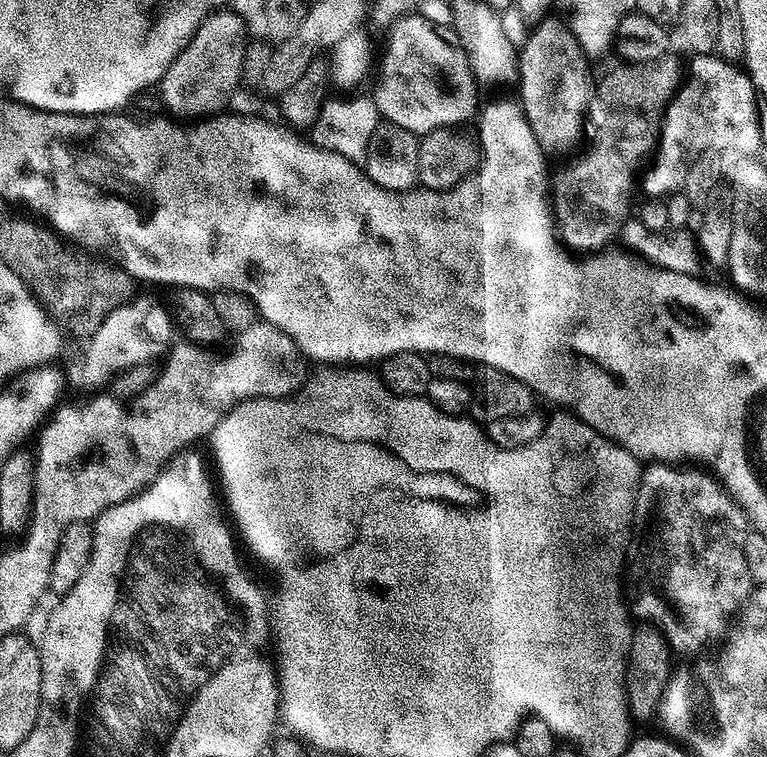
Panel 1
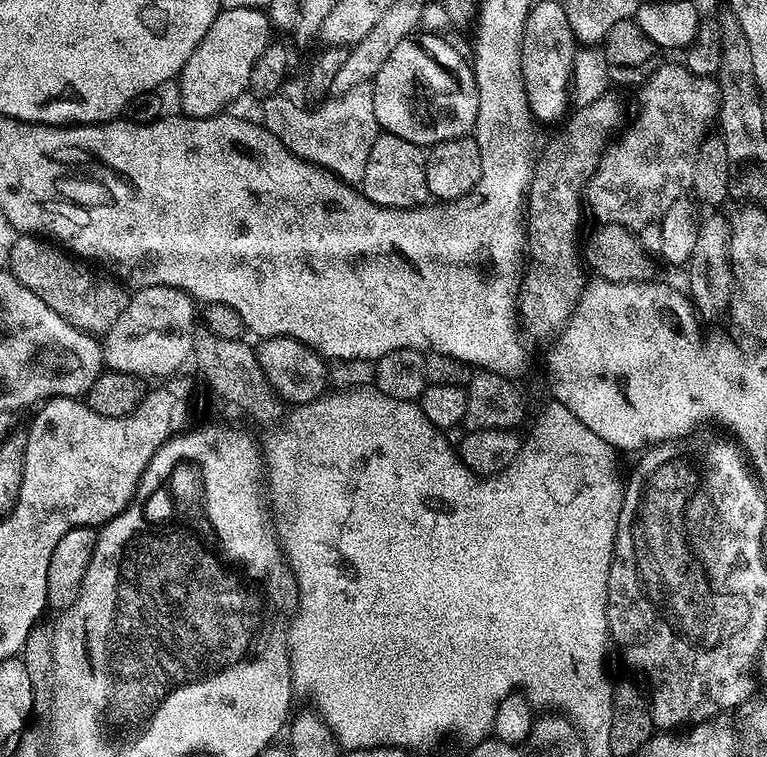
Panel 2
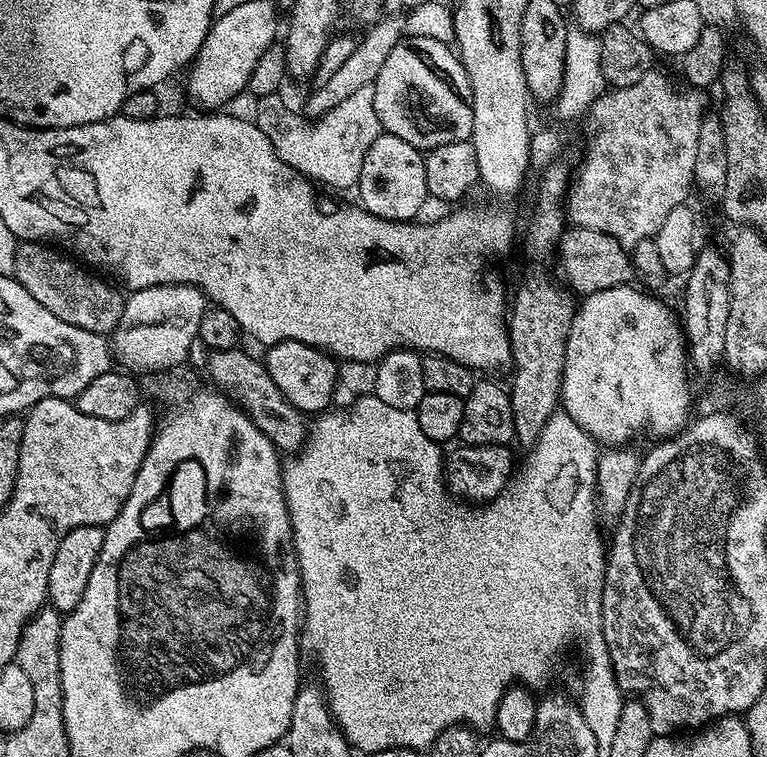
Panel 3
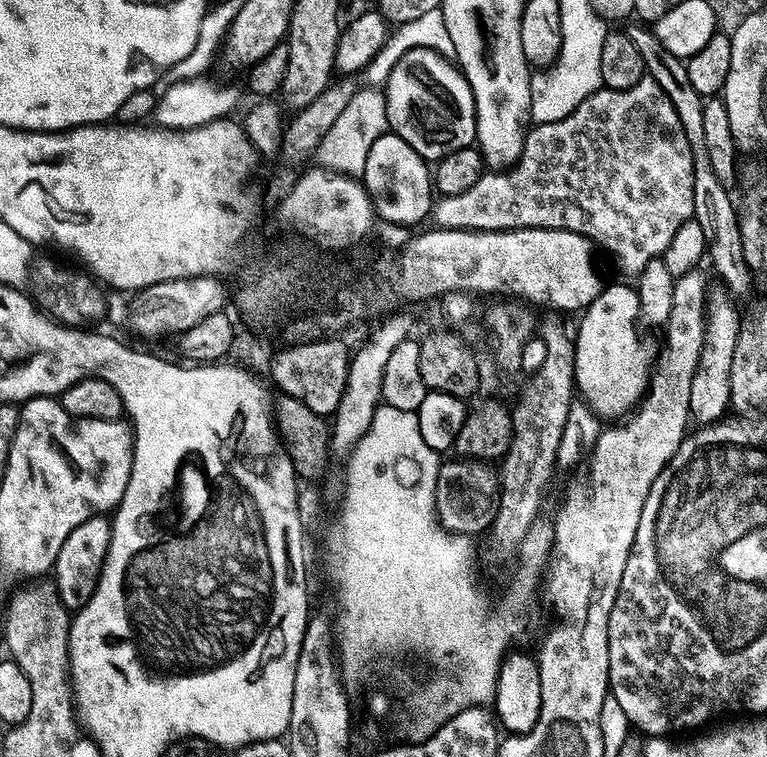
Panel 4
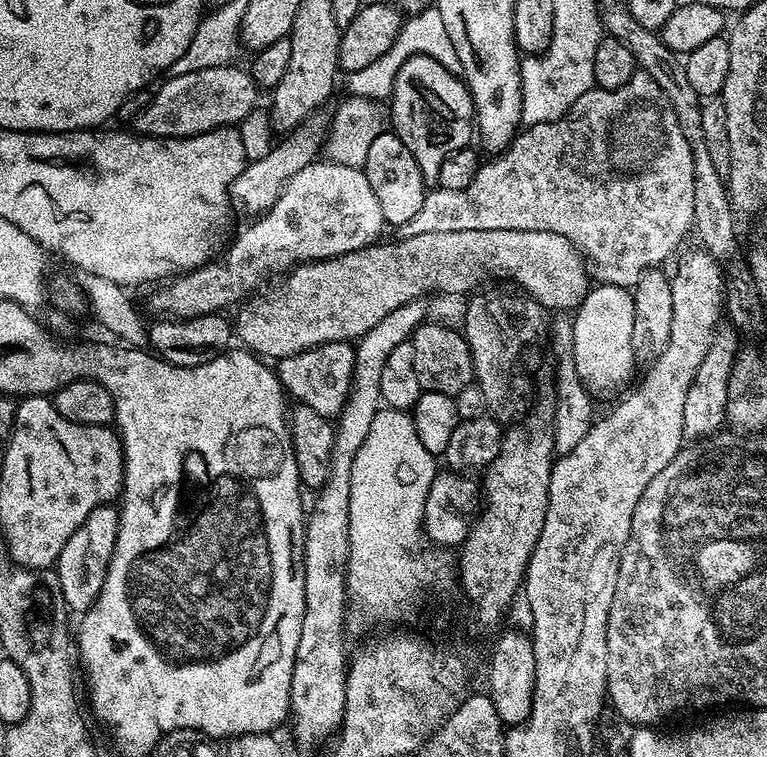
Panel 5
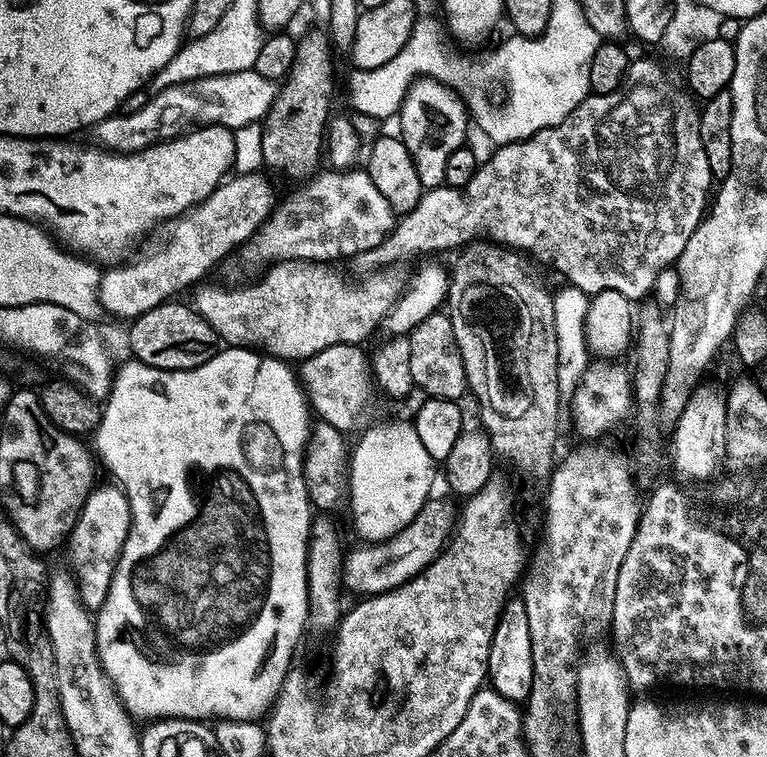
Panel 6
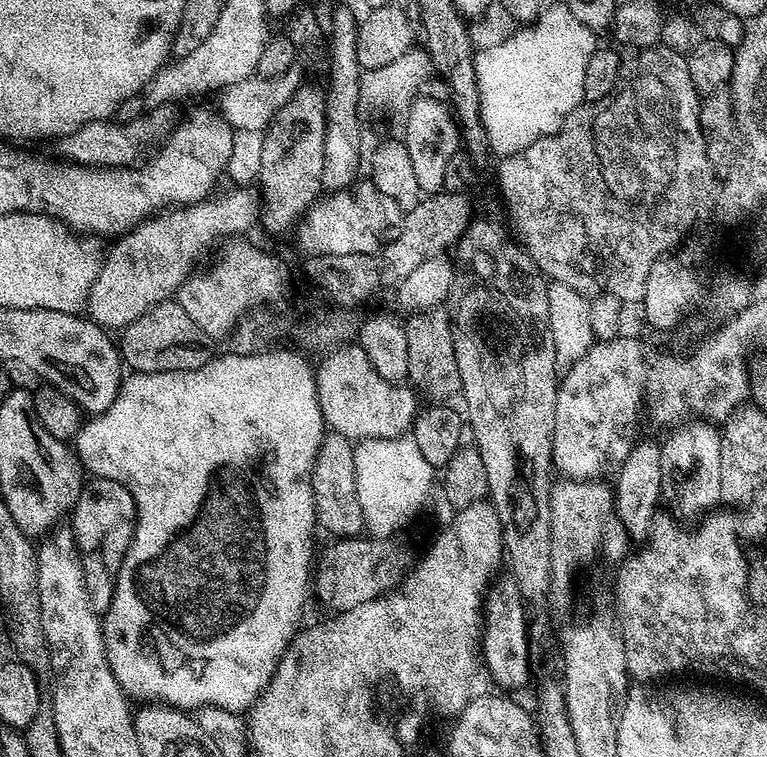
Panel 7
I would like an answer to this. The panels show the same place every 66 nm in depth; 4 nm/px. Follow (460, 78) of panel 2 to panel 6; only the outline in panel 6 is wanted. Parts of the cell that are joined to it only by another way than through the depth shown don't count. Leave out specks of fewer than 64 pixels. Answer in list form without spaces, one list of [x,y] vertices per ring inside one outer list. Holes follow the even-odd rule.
[[[420,78],[413,82],[398,113],[400,129],[398,135],[403,140],[410,158],[414,158],[414,170],[418,170],[418,182],[421,189],[439,188],[446,178],[446,161],[454,150],[465,147],[470,129],[468,111],[463,101],[443,84],[431,78]]]

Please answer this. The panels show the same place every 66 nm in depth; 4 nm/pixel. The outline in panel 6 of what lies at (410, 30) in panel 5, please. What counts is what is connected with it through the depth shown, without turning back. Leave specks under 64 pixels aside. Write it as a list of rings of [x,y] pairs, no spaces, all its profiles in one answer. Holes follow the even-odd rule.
[[[432,16],[417,17],[414,30],[407,39],[406,46],[385,65],[375,67],[374,70],[351,69],[348,80],[348,96],[351,104],[359,115],[369,116],[375,120],[382,120],[390,116],[395,117],[400,110],[401,102],[409,86],[417,76],[425,76],[433,80],[442,81],[448,88],[456,92],[468,111],[469,119],[476,127],[486,111],[486,97],[482,95],[476,85],[476,72],[469,62],[462,58],[456,49],[448,48],[446,42],[448,34],[445,25]]]

